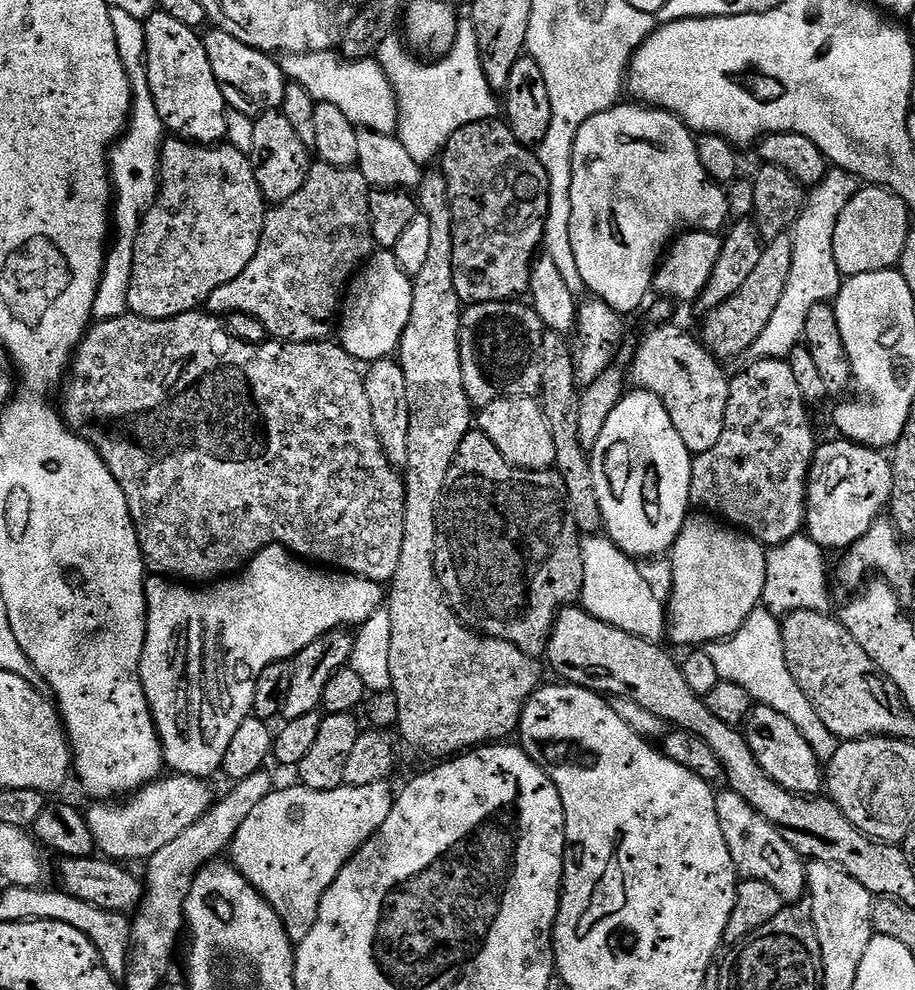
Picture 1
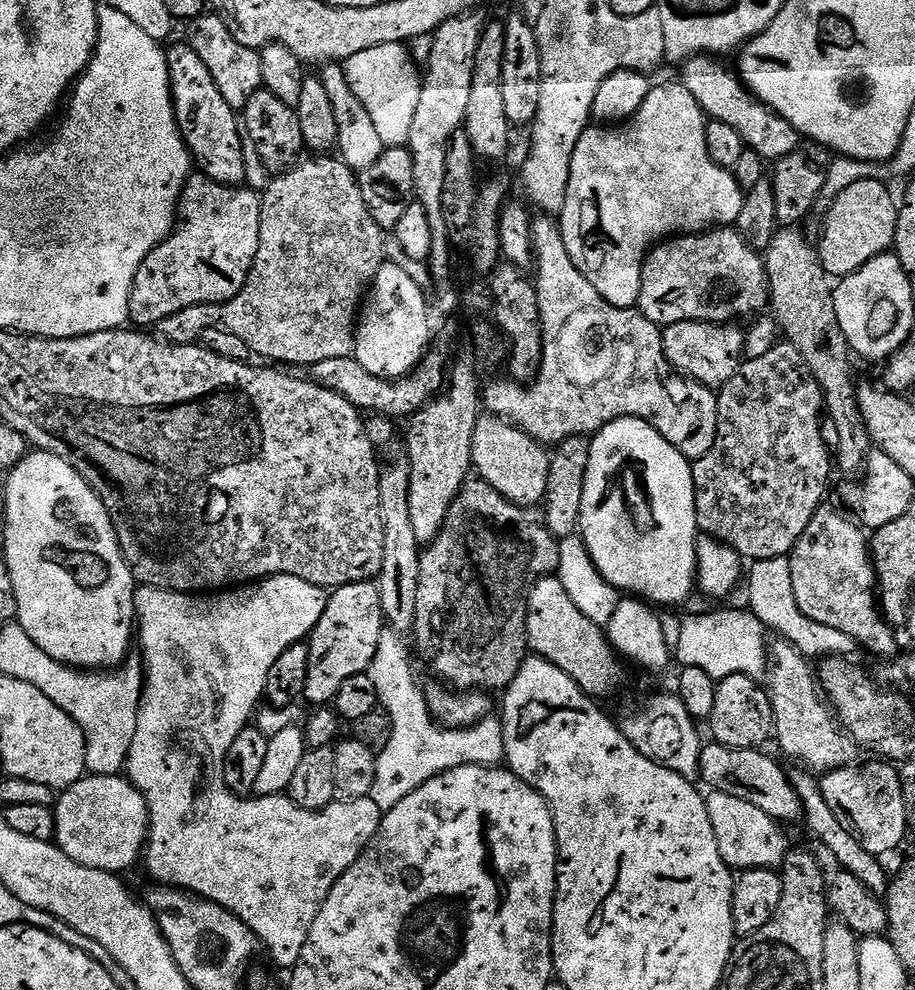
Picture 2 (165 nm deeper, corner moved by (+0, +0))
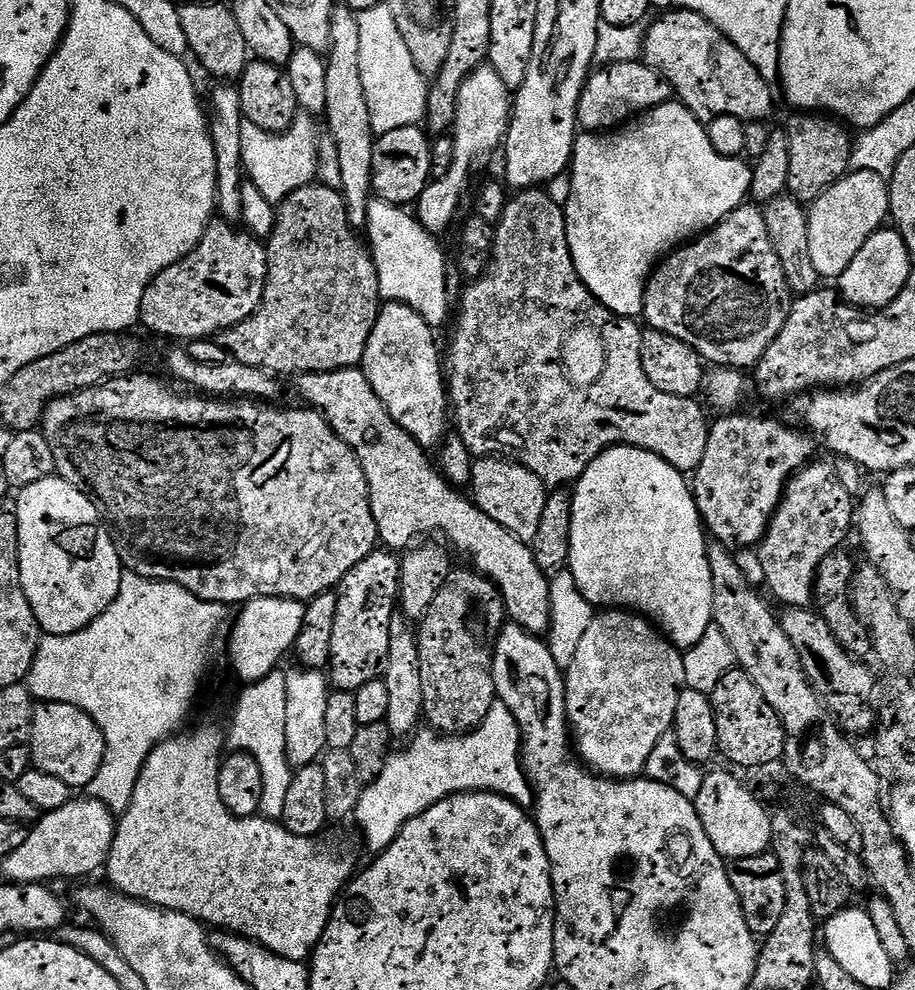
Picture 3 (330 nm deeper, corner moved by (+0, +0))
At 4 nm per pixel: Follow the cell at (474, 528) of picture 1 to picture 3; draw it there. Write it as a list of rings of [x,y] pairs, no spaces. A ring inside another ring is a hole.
[[[457,567],[442,582],[442,590],[430,602],[423,620],[418,624],[420,646],[420,669],[422,670],[422,690],[424,691],[423,719],[427,727],[440,734],[463,734],[480,725],[490,714],[490,706],[497,703],[496,687],[492,663],[496,639],[500,637],[506,623],[504,599],[492,581],[481,576],[471,567]]]

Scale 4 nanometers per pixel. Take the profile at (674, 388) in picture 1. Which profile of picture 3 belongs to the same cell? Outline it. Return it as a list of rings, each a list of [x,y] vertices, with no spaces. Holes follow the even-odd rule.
[[[519,189],[508,201],[503,216],[493,231],[492,254],[489,257],[488,270],[478,280],[473,280],[463,289],[458,301],[460,313],[456,316],[456,329],[452,332],[452,345],[446,348],[446,387],[450,397],[450,412],[457,424],[458,434],[473,457],[491,456],[494,450],[503,450],[509,457],[526,465],[549,489],[555,490],[579,480],[581,474],[607,448],[617,444],[629,444],[631,448],[650,450],[658,454],[670,466],[674,466],[685,474],[695,473],[702,462],[702,454],[706,450],[709,417],[704,417],[700,409],[699,399],[691,396],[675,396],[666,394],[646,378],[646,370],[642,370],[642,328],[631,317],[618,316],[607,307],[585,285],[574,266],[573,255],[570,254],[569,239],[566,238],[566,224],[563,205],[552,200],[545,189]]]

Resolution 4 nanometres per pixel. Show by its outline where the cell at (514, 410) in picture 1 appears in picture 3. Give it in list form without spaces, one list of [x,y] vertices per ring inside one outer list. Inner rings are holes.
[[[499,455],[481,456],[473,463],[470,499],[480,507],[482,514],[494,518],[498,526],[506,526],[514,538],[531,545],[533,538],[538,535],[542,510],[546,507],[550,489],[526,465]]]

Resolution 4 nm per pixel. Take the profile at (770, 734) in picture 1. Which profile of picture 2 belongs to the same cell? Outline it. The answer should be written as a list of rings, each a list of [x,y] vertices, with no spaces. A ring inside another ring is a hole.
[[[795,769],[796,772],[791,773],[791,782],[795,788],[795,792],[799,796],[799,800],[803,804],[804,823],[806,822],[813,836],[832,854],[833,858],[839,863],[837,864],[843,871],[854,874],[861,884],[865,885],[875,896],[885,897],[888,893],[888,885],[890,883],[889,873],[886,874],[883,864],[879,857],[870,854],[861,846],[852,834],[850,834],[844,826],[838,822],[837,816],[834,814],[830,806],[827,805],[822,797],[819,779],[811,772],[805,769]]]

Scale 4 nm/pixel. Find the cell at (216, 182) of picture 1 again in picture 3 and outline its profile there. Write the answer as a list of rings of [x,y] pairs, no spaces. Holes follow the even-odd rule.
[[[212,222],[208,225],[205,233],[198,242],[198,246],[194,250],[190,250],[186,254],[186,258],[182,258],[174,266],[170,266],[166,270],[162,270],[162,274],[158,274],[154,278],[154,282],[150,282],[150,286],[142,294],[142,306],[140,307],[139,323],[145,324],[152,332],[157,332],[160,336],[169,336],[172,342],[187,342],[189,340],[203,340],[205,338],[215,337],[216,333],[234,326],[238,322],[242,322],[246,318],[250,318],[254,314],[254,310],[258,310],[258,306],[262,302],[262,294],[266,286],[266,274],[268,273],[268,250],[267,247],[255,236],[242,234],[239,236],[235,232],[236,228],[227,222]]]

